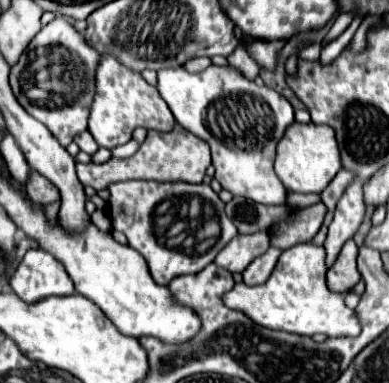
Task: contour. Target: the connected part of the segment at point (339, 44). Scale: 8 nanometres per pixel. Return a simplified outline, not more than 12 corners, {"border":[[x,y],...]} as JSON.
{"border":[[362,17],[324,47],[320,61],[331,63],[350,43]]}

